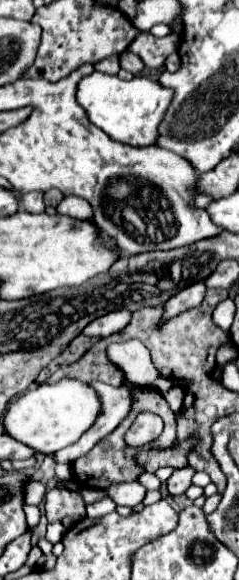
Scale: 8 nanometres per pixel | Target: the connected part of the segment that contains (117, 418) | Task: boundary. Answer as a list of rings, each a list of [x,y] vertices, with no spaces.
[[[91,383],[95,387],[95,391],[99,393],[99,399],[103,403],[103,413],[97,419],[97,423],[81,435],[81,439],[65,449],[59,449],[55,453],[55,461],[57,463],[73,463],[77,457],[85,455],[95,443],[99,443],[103,437],[107,437],[131,411],[131,387],[129,385],[121,385],[121,387],[111,387],[105,383]]]

